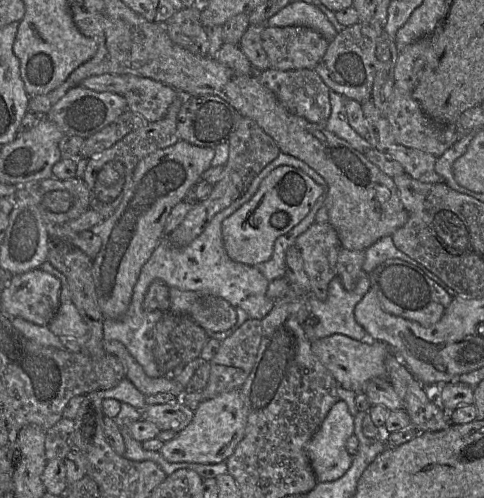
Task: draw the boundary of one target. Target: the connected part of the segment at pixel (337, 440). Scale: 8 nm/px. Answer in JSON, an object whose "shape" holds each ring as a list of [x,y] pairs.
{"shape":[[[338,400],[330,409],[319,430],[306,445],[306,453],[318,482],[330,482],[343,476],[350,468],[353,456],[345,447],[346,440],[354,434],[354,417],[344,400]]]}

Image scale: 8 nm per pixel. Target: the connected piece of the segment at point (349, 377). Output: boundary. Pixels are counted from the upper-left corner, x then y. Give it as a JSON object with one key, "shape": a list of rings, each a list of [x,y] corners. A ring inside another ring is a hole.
{"shape":[[[333,334],[312,341],[311,349],[334,379],[343,388],[355,393],[362,392],[368,380],[375,377],[386,377],[385,358],[391,349],[381,341],[359,341],[343,334]]]}

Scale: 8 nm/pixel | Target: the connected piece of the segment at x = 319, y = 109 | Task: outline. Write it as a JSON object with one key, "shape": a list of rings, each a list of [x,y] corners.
{"shape":[[[269,67],[255,71],[260,83],[271,90],[281,104],[292,114],[305,118],[309,122],[326,125],[331,114],[330,88],[312,69],[281,71]]]}

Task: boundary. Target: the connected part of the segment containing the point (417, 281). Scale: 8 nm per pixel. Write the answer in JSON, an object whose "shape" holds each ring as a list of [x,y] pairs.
{"shape":[[[400,259],[386,260],[369,273],[369,279],[370,288],[376,292],[386,312],[423,327],[437,323],[452,301],[452,297],[424,271]]]}

